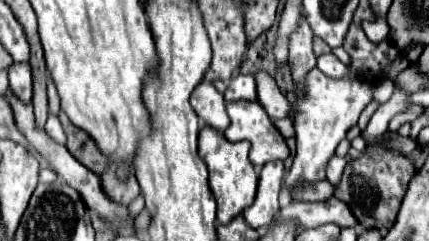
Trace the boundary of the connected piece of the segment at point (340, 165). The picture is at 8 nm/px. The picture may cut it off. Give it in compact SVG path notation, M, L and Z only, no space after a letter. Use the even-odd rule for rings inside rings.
M333 155L333 157L329 159L329 163L327 163L327 181L329 181L331 185L333 185L333 183L339 183L345 165L347 165L347 159L343 159L343 157L339 157L339 155Z

